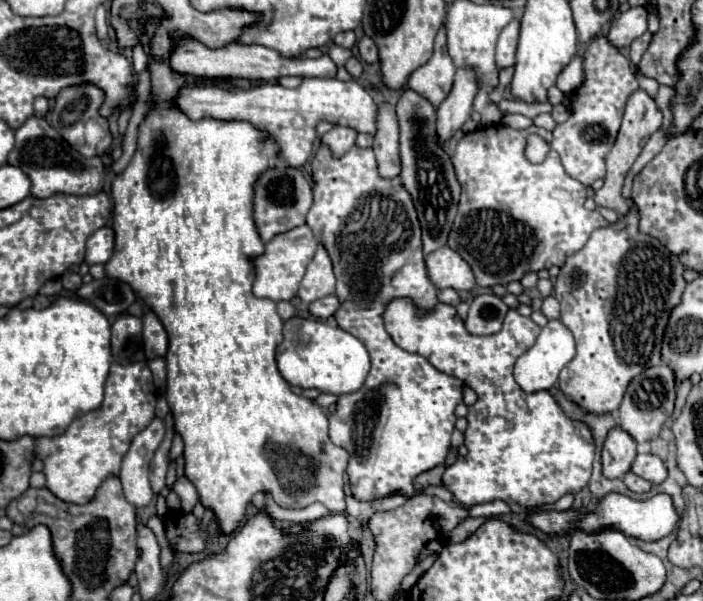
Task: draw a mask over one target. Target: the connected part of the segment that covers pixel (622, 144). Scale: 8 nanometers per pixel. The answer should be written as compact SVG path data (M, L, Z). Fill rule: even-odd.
M638 89L636 93L632 93L630 99L628 99L628 103L626 103L626 111L624 111L624 119L622 119L622 127L620 127L618 139L616 139L612 151L610 151L608 157L606 157L606 169L608 169L608 173L606 173L606 177L604 177L604 187L602 187L600 191L596 191L596 195L594 195L596 205L606 207L606 209L612 209L612 211L616 211L618 215L626 215L626 213L630 211L628 199L622 197L624 179L626 179L628 171L632 169L636 157L640 155L644 143L648 141L650 133L654 133L656 129L660 129L660 125L662 125L662 113L660 113L660 109L656 107L656 103L648 97L648 93L642 91L642 89Z

